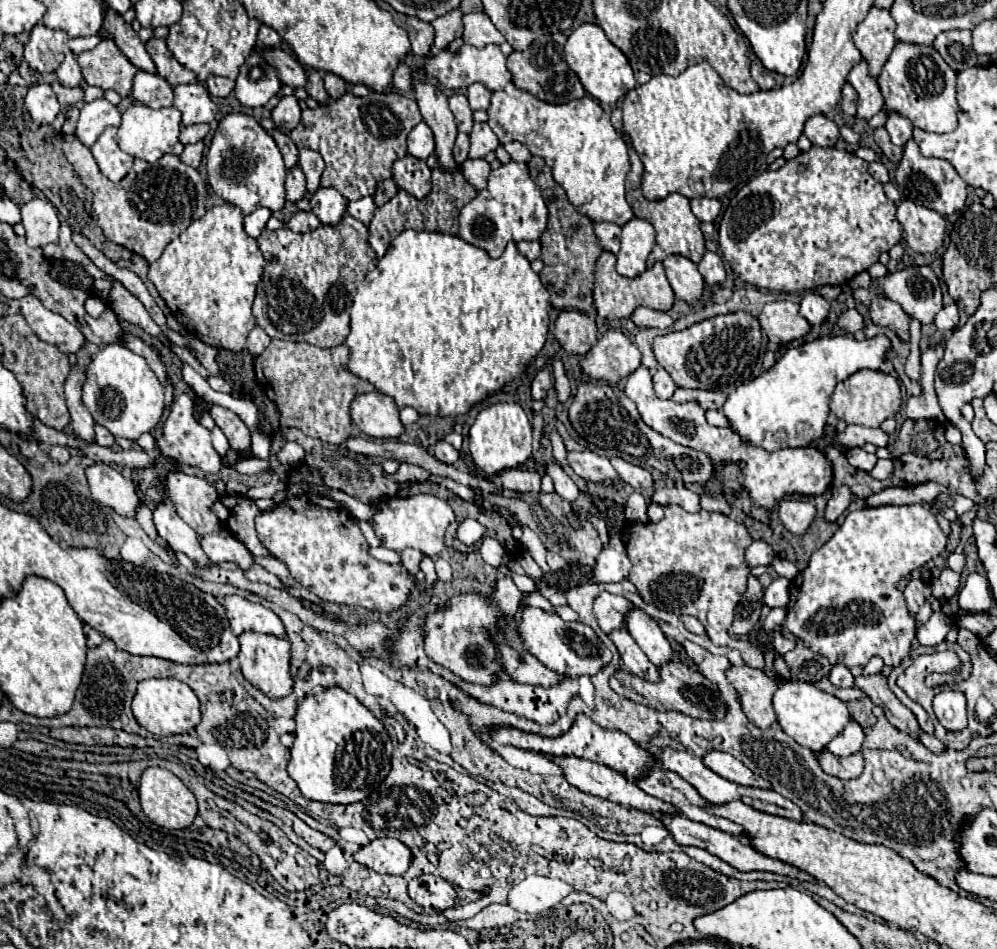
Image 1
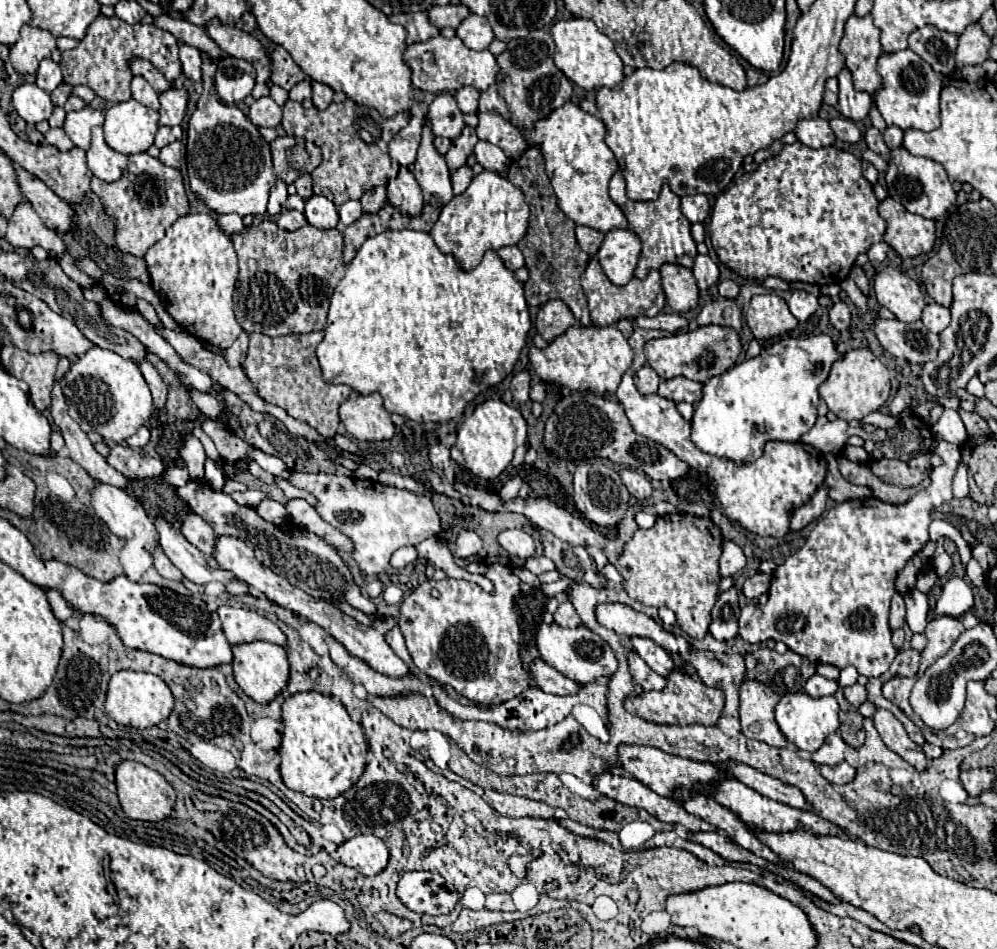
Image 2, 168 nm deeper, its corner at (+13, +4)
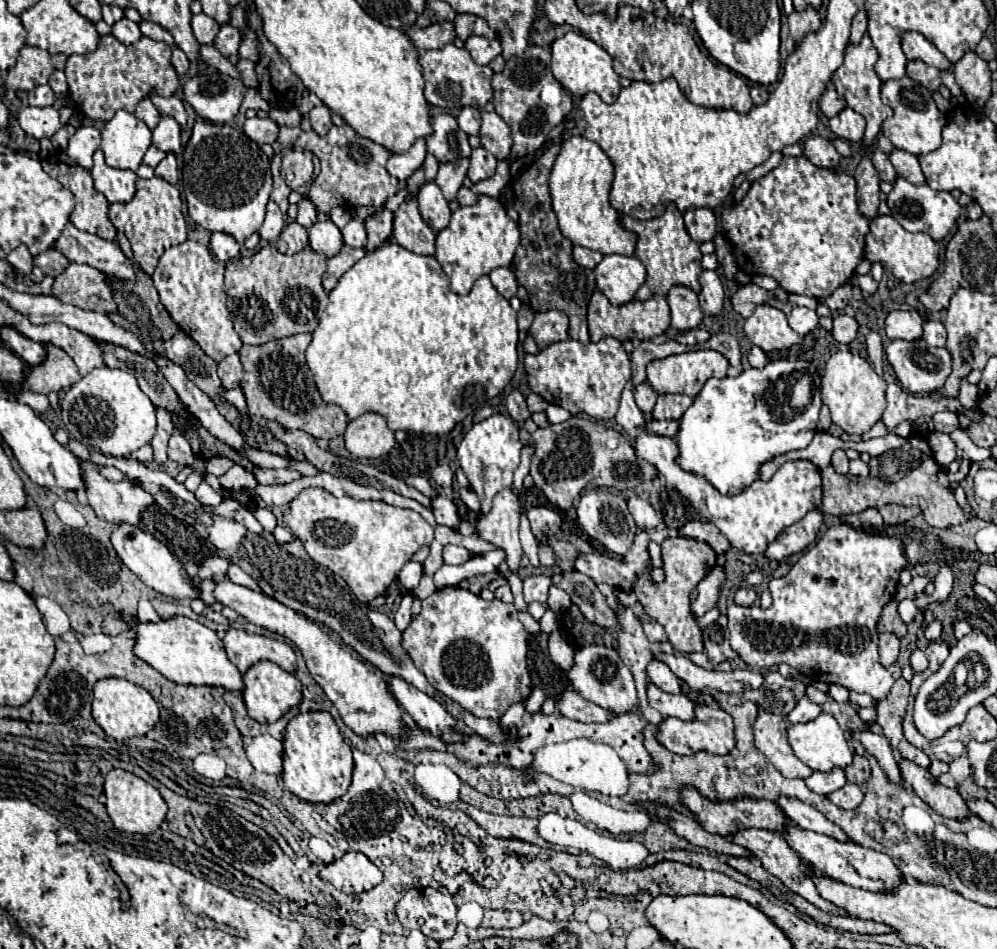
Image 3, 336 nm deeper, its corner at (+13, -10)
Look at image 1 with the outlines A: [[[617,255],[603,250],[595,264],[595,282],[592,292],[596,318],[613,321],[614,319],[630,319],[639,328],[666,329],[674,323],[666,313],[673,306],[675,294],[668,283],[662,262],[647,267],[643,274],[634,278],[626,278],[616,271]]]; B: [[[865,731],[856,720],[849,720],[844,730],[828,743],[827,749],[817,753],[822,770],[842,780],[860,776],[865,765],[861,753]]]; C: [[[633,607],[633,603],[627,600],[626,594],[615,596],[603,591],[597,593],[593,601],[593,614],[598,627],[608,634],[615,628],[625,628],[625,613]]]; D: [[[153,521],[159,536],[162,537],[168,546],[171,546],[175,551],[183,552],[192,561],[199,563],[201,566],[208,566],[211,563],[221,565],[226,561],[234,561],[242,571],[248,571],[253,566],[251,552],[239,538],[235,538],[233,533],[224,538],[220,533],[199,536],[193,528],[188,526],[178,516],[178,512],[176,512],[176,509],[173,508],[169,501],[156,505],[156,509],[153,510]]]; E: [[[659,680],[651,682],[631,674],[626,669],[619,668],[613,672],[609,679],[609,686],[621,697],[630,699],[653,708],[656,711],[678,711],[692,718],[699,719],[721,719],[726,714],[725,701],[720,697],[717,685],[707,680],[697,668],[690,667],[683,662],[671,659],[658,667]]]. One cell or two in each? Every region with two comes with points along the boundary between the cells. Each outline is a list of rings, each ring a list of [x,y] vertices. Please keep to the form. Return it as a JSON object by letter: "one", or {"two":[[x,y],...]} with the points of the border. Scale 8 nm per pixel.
{"A":{"two":[[665,312],[660,309],[639,305],[631,312],[629,318]]},"B":{"two":[[827,749],[840,756],[860,751]]},"C":"one","D":{"two":[[199,536],[197,538],[199,548],[211,562]]},"E":"one"}

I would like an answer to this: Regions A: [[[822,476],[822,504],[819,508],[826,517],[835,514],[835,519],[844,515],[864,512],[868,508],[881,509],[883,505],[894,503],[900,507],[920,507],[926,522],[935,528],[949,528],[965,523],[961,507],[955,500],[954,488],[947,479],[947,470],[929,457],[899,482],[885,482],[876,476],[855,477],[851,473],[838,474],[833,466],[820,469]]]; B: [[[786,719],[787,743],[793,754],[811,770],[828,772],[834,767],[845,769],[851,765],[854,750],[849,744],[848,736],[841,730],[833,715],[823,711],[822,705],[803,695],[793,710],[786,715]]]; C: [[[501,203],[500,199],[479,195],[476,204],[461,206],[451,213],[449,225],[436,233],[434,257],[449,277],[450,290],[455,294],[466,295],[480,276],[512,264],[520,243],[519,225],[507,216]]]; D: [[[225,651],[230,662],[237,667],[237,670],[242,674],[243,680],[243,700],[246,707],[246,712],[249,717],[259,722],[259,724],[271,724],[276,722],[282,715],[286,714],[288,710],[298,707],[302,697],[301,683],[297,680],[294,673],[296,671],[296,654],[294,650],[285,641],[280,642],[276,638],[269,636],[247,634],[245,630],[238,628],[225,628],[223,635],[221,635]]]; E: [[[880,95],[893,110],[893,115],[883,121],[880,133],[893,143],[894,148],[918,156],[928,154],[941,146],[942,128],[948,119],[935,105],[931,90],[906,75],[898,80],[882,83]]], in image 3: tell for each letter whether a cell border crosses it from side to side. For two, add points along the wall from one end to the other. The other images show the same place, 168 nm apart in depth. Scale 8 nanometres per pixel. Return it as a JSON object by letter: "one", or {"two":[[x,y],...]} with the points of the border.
{"A":"one","B":{"two":[[823,712],[808,721],[788,723]]},"C":"one","D":{"two":[[243,674],[253,663],[260,659],[273,661],[293,674]]},"E":"one"}

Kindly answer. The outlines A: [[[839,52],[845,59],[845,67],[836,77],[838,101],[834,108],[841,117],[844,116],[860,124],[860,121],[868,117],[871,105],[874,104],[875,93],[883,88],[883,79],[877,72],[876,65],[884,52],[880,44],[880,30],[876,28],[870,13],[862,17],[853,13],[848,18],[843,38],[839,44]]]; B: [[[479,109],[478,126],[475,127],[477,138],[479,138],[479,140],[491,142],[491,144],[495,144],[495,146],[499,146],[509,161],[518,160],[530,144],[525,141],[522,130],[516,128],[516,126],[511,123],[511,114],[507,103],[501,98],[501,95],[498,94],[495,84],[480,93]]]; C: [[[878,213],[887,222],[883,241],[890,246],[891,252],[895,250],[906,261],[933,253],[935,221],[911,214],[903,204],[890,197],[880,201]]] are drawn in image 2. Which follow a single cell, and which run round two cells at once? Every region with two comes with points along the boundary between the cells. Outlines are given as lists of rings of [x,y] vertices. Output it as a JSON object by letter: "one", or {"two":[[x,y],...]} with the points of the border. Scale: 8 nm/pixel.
{"A":{"two":[[846,66],[852,79],[852,85],[858,90],[866,91],[873,97]]},"B":{"two":[[480,112],[487,110],[497,111],[509,120]]},"C":"one"}

